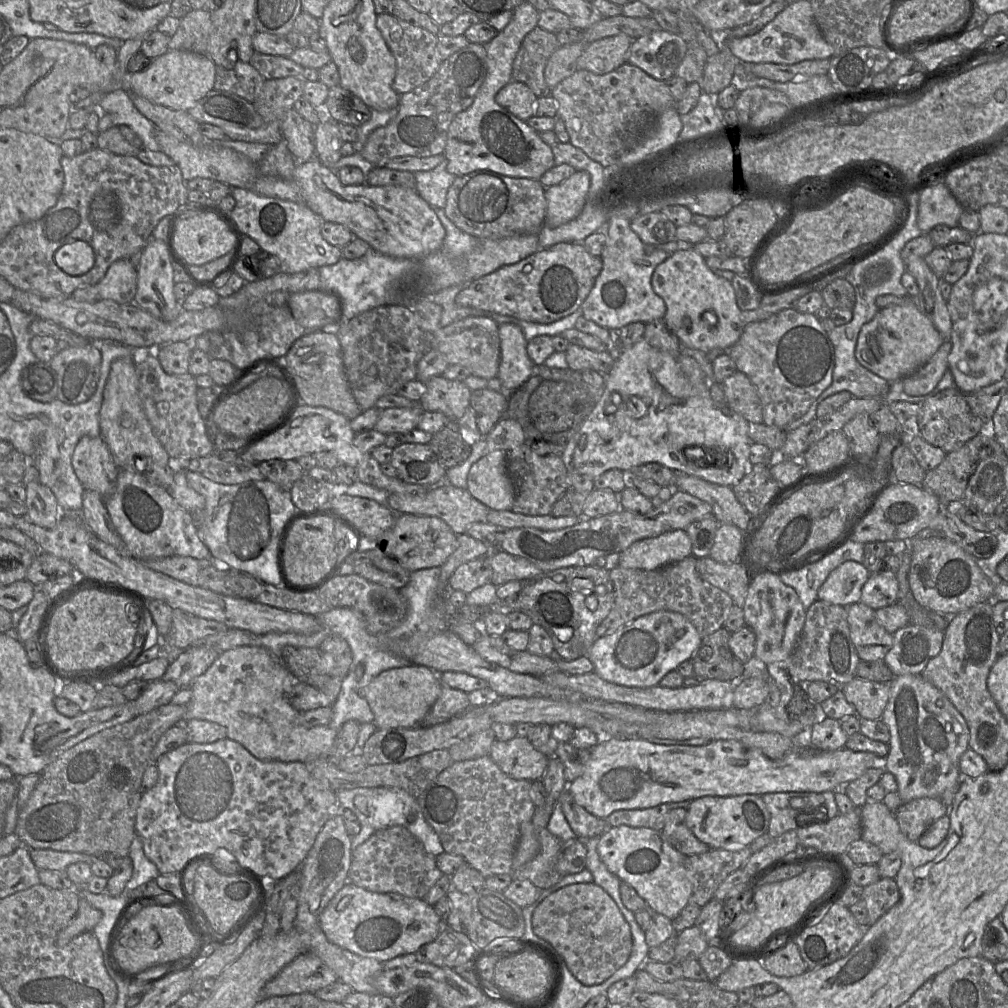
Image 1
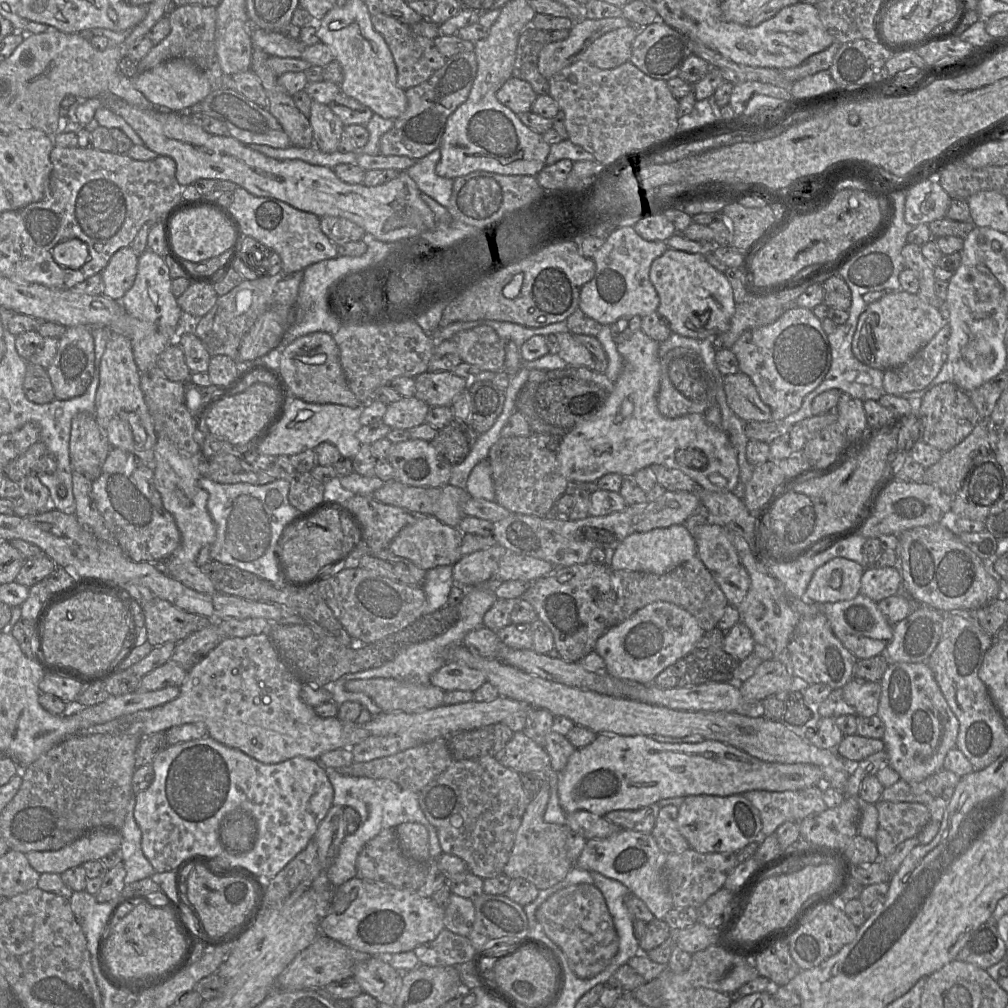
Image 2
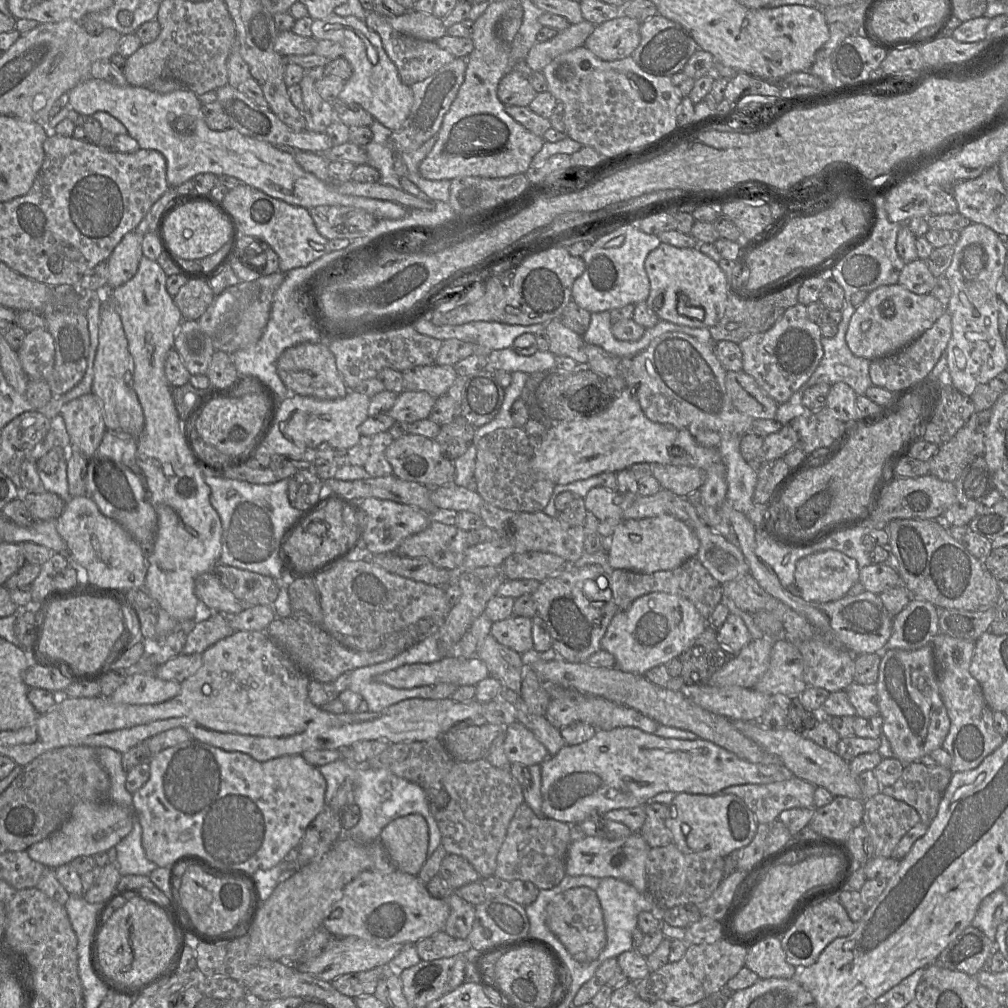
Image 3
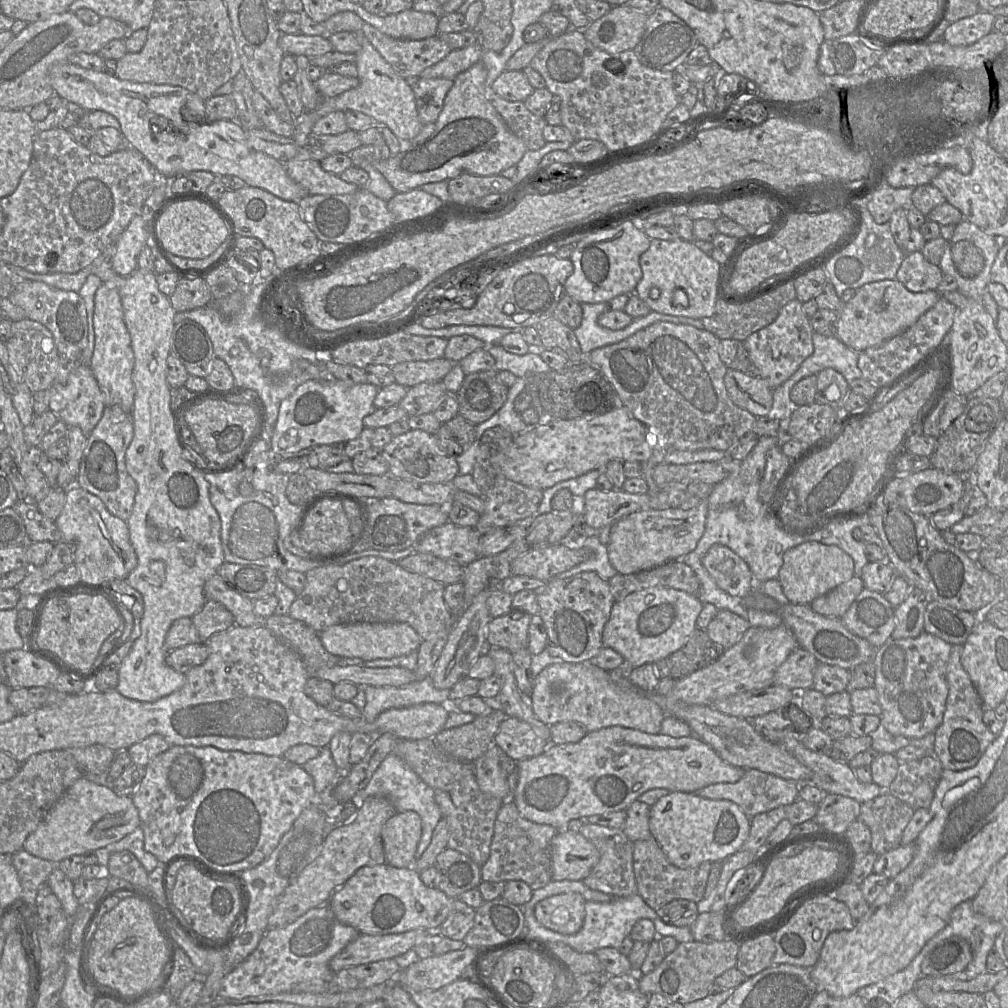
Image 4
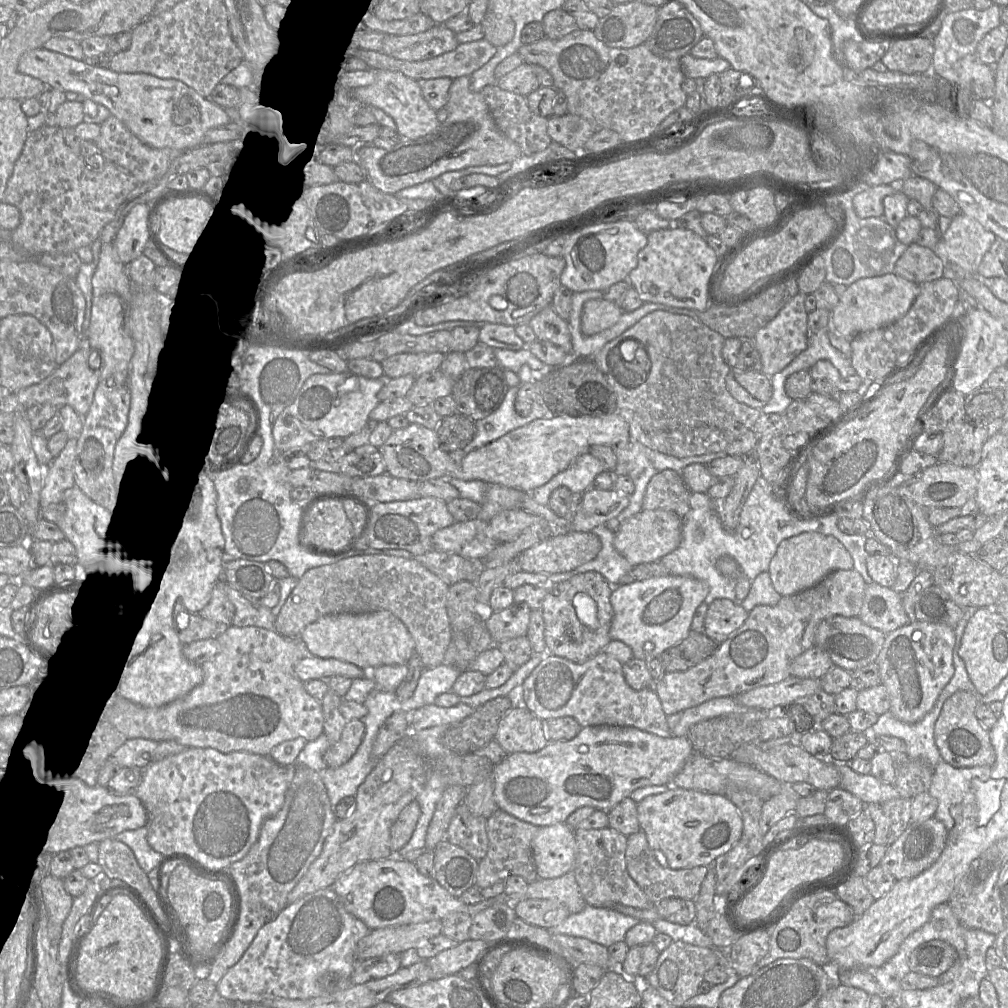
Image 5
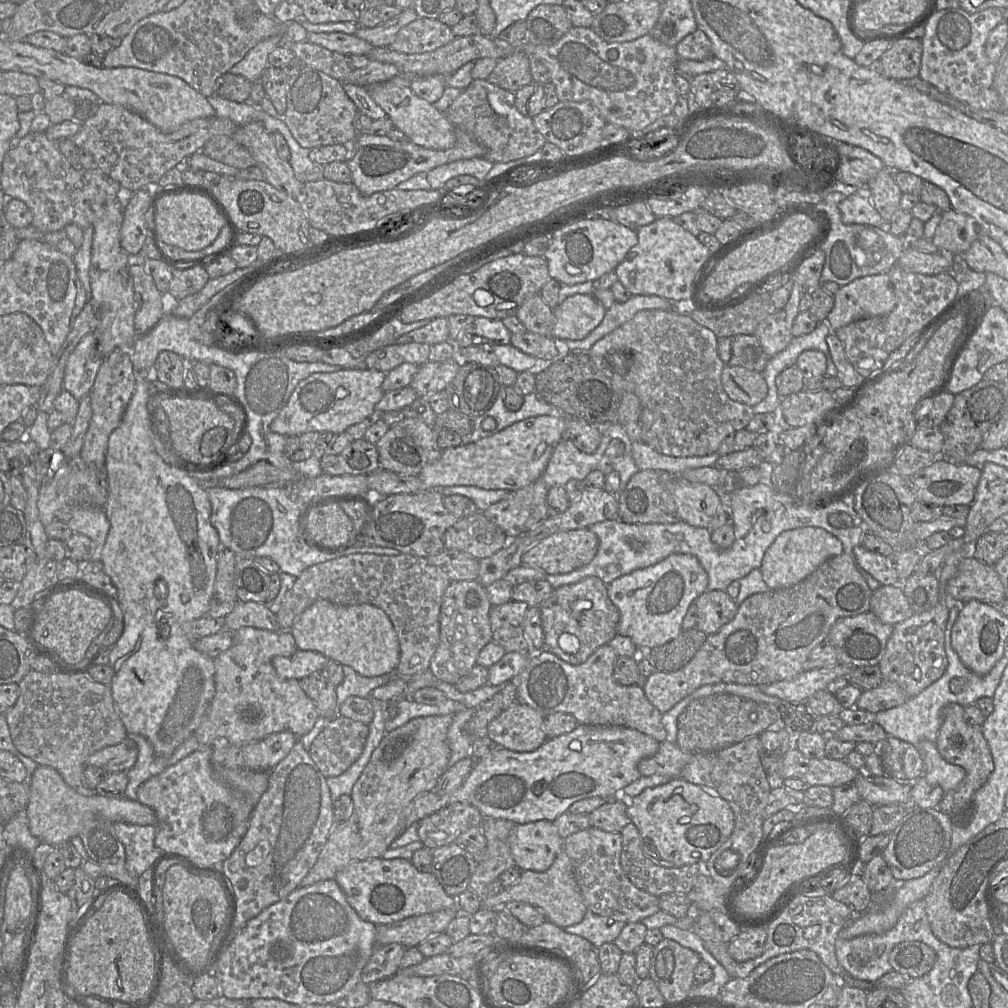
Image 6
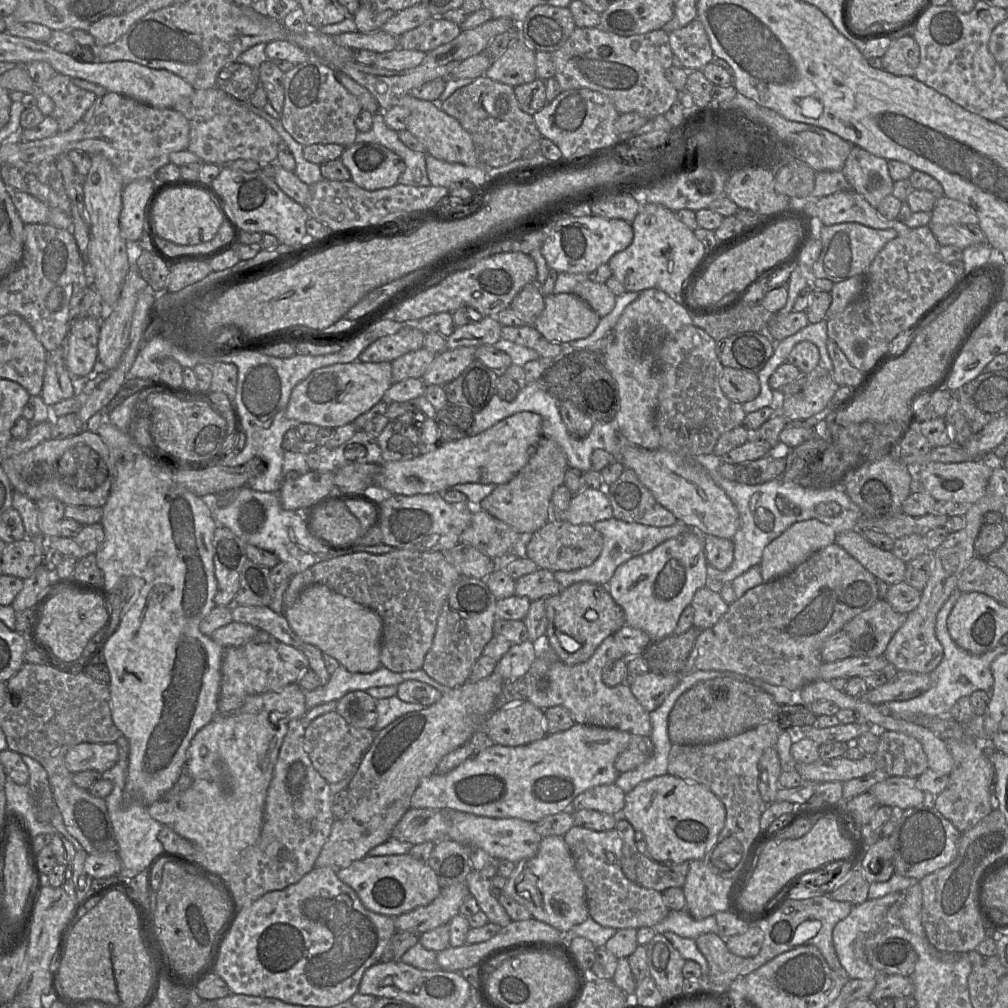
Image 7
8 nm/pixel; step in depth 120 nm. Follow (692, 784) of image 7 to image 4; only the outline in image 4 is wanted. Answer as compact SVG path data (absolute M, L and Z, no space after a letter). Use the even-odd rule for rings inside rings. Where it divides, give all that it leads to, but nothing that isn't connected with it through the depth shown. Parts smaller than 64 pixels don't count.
M671 791L650 806L649 829L669 862L686 869L697 867L703 862L724 860L741 849L749 834L750 817L730 800L707 799L696 793Z

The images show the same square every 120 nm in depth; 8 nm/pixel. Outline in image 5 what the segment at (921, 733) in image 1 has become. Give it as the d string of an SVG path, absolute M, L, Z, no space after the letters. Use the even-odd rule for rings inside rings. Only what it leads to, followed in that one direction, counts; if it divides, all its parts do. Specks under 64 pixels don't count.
M909 621L906 625L886 634L876 663L881 683L890 699L889 711L906 723L920 721L934 707L941 691L954 674L954 630L944 624Z

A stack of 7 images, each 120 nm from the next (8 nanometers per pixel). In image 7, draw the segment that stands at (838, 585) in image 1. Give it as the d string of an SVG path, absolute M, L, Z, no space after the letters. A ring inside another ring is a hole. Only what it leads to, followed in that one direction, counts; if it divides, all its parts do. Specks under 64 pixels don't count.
M817 519L794 523L764 548L759 565L763 582L772 581L793 571L812 554L835 543L835 538L835 531Z

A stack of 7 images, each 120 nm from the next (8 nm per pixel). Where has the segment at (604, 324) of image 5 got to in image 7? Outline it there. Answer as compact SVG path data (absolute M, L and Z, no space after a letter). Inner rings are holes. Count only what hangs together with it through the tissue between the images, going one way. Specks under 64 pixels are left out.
M573 293L544 297L545 307L534 327L548 341L566 343L588 337L598 326L599 315Z

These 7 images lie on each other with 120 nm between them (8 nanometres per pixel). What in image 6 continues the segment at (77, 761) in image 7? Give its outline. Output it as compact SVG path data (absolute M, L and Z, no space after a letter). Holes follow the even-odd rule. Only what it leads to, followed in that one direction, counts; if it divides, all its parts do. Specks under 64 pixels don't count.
M126 737L122 742L90 755L86 760L86 766L101 767L111 773L129 771L135 765L137 757L137 744Z

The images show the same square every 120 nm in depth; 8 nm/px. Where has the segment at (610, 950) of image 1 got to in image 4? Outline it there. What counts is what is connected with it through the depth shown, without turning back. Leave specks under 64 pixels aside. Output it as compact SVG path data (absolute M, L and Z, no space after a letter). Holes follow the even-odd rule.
M563 893L547 897L534 909L537 921L554 932L572 935L577 933L585 918L586 900L579 893Z

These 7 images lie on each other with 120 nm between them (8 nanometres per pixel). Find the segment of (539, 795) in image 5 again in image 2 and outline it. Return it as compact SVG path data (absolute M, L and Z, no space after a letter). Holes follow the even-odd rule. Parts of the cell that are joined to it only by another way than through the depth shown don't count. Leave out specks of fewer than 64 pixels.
M601 732L598 734L596 740L591 744L576 749L572 755L569 757L565 768L558 772L558 796L559 803L566 814L584 810L591 812L592 814L598 816L605 816L607 813L615 810L639 810L654 804L662 799L674 798L674 797L687 797L687 796L697 796L697 795L709 795L709 796L731 796L740 795L745 792L752 790L764 790L769 792L783 792L783 791L793 791L806 789L812 786L820 785L823 782L823 772L822 770L812 764L796 763L796 764L781 764L781 763L771 763L765 762L758 758L755 758L748 753L731 746L729 744L705 739L699 743L664 743L658 742L648 736L636 735L636 736L623 736L610 732Z

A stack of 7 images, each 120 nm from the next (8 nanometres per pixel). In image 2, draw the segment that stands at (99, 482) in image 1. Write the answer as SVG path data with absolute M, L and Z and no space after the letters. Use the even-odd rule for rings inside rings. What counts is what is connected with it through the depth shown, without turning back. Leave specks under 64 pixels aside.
M80 412L73 417L69 444L72 470L91 481L98 478L112 447L95 414Z

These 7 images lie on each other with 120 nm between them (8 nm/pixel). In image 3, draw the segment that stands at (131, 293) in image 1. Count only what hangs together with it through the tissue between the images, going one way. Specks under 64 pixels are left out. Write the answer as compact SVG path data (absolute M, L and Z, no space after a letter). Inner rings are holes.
M135 231L126 233L109 256L109 288L125 284L136 274L142 253L142 237Z

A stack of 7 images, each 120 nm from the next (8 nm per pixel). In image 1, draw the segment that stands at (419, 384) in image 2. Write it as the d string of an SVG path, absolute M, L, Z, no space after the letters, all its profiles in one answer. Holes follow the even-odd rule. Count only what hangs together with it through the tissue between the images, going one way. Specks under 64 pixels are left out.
M442 375L434 376L425 382L426 391L421 396L419 404L423 411L438 411L445 414L448 420L459 420L470 406L472 391L463 381L449 380Z

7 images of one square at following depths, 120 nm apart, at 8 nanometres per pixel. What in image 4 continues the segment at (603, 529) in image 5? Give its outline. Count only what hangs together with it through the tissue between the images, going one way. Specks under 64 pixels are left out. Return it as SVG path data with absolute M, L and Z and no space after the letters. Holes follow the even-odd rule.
M599 536L583 538L581 540L567 540L565 542L577 542L577 546L590 548L594 557L584 561L568 571L556 575L553 579L564 579L581 572L593 571L600 577L609 581L617 574L617 571L609 562L607 545L601 544Z

